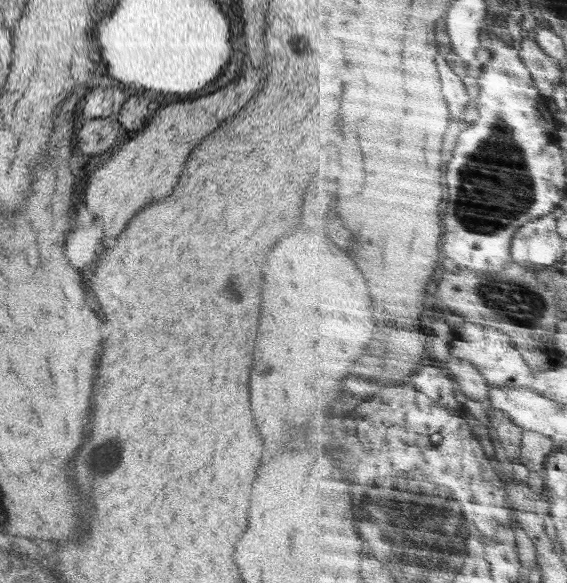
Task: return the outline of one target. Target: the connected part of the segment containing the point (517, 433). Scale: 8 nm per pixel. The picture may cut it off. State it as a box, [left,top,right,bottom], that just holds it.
[489,407,527,459]

